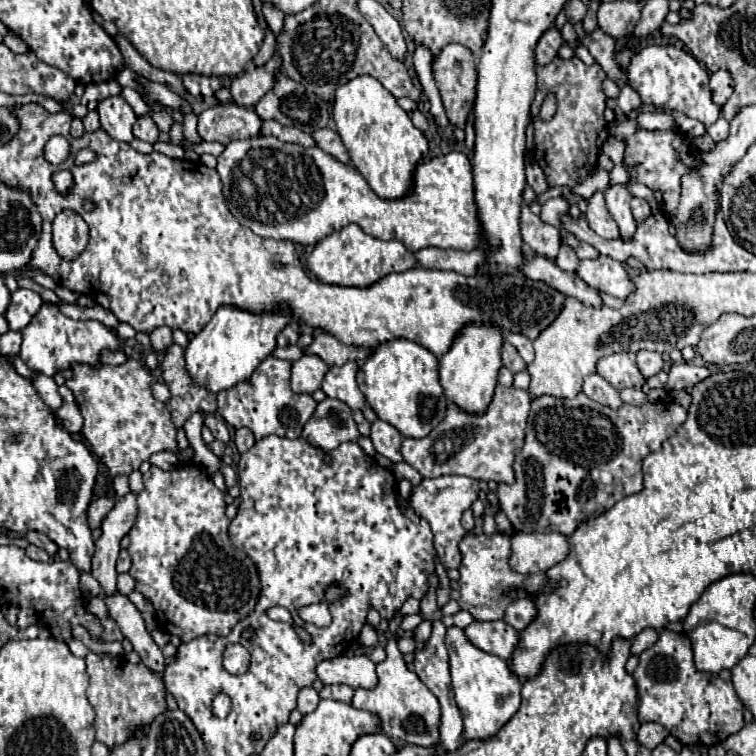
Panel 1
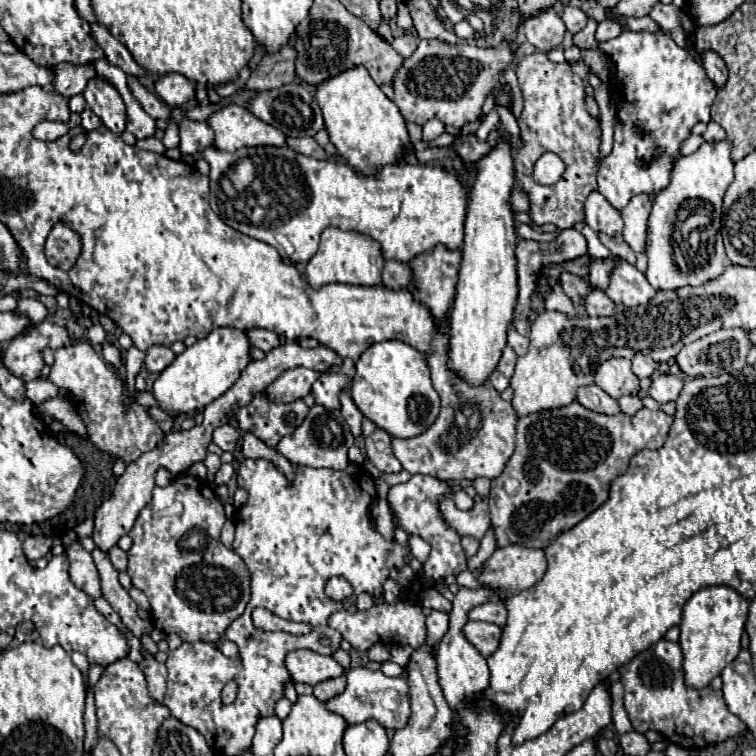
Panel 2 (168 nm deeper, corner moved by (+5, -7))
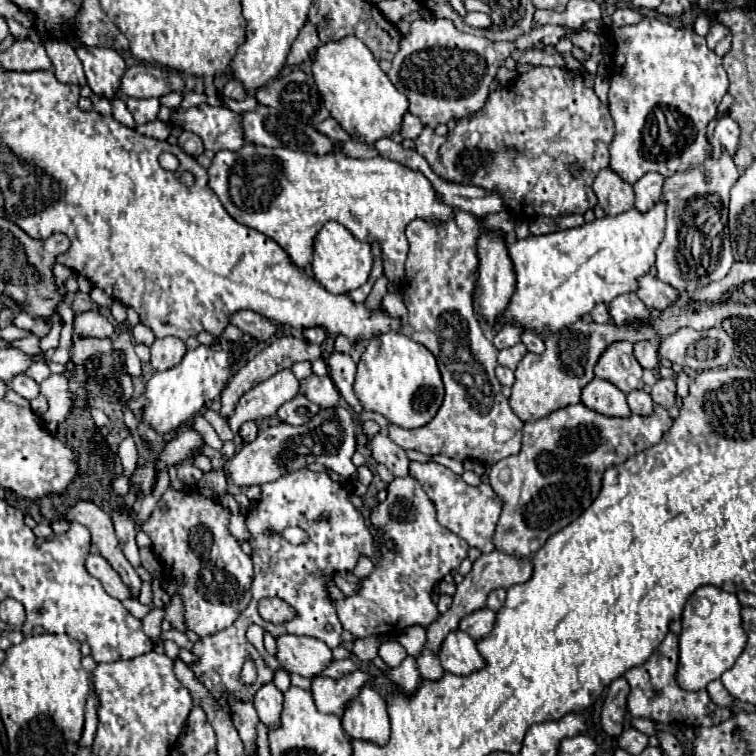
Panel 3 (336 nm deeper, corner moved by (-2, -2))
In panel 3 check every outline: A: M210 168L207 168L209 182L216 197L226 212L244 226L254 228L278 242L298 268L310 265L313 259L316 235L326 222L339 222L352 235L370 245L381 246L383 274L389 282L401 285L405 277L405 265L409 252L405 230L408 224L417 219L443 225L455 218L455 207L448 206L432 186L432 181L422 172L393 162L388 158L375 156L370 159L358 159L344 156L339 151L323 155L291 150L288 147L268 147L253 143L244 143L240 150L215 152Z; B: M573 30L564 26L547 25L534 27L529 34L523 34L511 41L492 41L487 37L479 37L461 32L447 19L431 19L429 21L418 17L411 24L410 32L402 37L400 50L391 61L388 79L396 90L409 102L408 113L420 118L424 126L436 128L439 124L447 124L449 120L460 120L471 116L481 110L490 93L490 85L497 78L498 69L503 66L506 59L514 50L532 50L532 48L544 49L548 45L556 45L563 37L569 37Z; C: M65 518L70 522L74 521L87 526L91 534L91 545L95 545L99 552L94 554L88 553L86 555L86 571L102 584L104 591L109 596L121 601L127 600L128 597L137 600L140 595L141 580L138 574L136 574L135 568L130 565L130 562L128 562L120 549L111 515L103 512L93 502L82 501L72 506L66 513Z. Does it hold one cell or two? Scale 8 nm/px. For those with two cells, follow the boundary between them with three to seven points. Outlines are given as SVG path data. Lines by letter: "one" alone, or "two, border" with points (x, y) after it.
A: one
B: one
C: two, border (99, 552), (127, 587), (129, 596)

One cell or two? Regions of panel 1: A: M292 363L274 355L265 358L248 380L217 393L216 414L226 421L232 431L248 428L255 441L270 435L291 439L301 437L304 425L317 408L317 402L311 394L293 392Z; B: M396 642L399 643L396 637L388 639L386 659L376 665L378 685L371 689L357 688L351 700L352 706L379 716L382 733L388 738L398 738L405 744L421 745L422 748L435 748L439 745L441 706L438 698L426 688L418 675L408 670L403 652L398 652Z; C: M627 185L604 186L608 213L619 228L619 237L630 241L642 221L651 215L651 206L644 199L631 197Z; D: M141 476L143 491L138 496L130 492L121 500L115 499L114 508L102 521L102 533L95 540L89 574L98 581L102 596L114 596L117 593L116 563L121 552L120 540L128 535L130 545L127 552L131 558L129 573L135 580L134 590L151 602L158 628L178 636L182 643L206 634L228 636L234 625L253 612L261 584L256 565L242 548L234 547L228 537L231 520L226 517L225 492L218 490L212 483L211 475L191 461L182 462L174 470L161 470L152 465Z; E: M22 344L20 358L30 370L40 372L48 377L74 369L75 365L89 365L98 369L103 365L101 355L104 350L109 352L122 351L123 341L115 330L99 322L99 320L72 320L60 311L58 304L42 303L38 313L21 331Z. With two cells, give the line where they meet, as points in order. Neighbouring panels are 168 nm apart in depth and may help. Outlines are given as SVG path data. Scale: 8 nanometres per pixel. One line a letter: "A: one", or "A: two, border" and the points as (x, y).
A: one
B: one
C: two, border (631, 197), (629, 204), (631, 214), (638, 224)
D: two, border (137, 496), (137, 513), (128, 534)
E: one

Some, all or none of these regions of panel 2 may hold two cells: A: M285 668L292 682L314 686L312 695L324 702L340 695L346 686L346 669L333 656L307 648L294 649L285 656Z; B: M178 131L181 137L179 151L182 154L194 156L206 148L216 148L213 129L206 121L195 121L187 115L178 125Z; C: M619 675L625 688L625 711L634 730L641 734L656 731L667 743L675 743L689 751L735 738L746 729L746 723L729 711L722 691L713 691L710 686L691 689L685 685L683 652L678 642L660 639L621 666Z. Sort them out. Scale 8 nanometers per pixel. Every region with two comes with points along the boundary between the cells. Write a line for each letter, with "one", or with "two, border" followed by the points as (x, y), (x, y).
A: two, border (345, 674), (327, 678), (314, 686)
B: one
C: one

